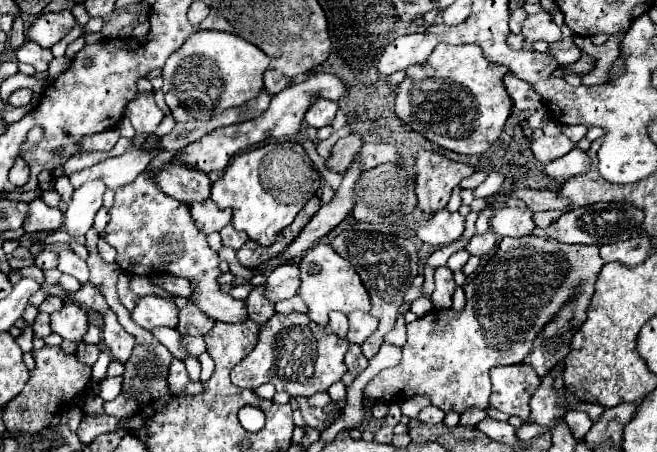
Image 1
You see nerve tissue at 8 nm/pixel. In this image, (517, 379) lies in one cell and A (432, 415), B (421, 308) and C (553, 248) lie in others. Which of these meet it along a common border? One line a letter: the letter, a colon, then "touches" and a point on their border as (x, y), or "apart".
A: apart
B: apart
C: touches (489, 377)

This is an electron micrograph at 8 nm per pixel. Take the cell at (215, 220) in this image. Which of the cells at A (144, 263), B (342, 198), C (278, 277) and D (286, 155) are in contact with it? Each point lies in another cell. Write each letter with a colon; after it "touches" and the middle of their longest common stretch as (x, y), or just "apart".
A: touches (195, 223)
B: apart
C: apart
D: touches (223, 208)

